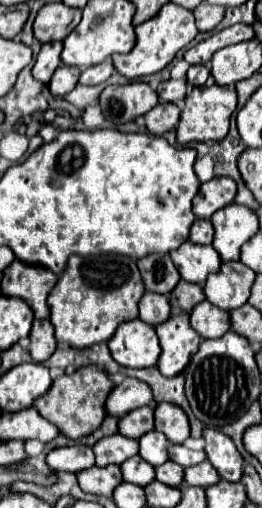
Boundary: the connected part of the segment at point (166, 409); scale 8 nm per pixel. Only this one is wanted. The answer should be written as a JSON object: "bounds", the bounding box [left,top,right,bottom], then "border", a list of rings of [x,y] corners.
{"bounds":[156,401,190,443],"border":[[[162,401],[156,405],[156,431],[164,433],[170,443],[184,443],[190,437],[190,421],[180,405]]]}

